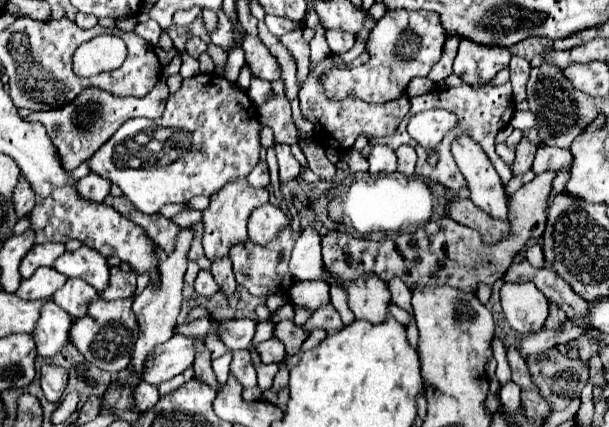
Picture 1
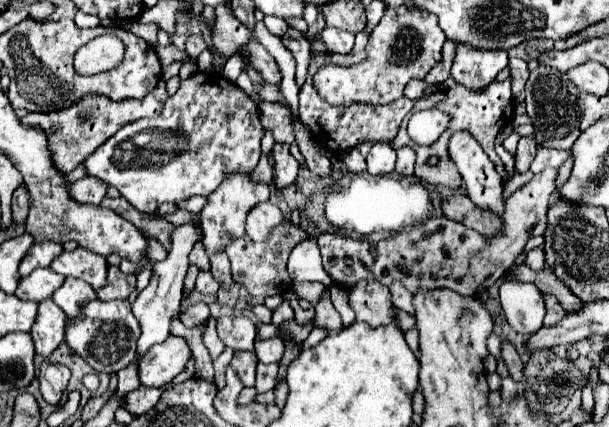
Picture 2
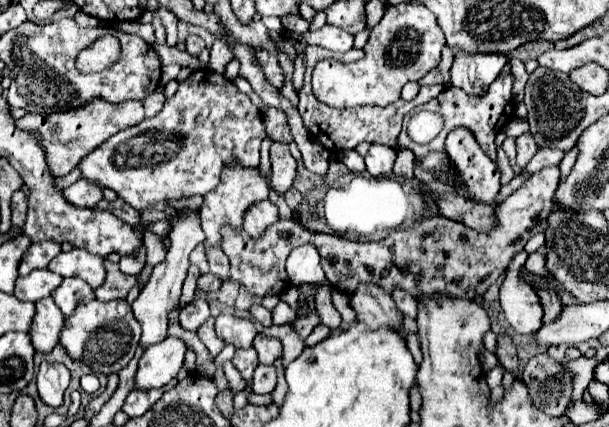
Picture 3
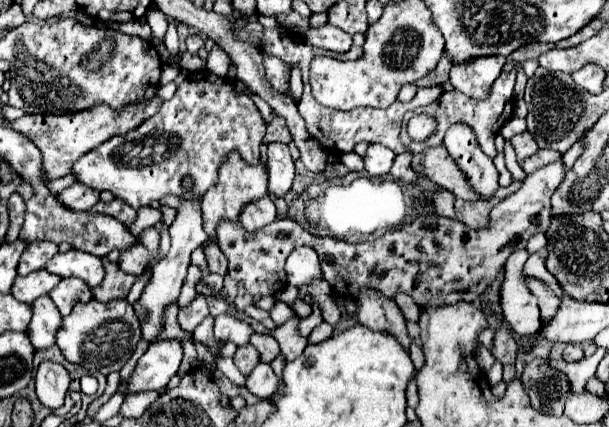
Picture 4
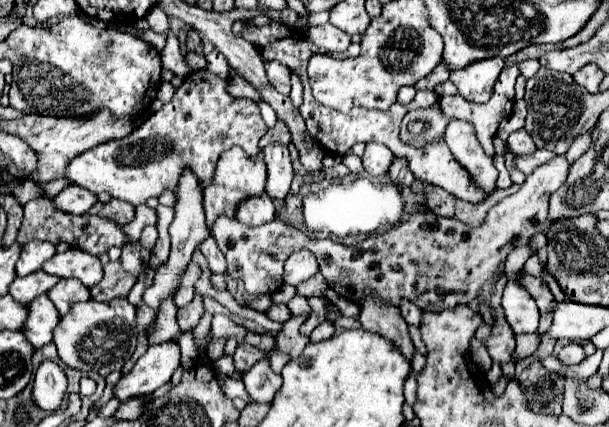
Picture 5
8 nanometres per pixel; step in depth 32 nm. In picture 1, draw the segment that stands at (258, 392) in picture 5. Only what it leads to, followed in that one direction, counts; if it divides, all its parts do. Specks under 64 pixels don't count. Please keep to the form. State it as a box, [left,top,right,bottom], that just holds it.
[258,364,278,392]

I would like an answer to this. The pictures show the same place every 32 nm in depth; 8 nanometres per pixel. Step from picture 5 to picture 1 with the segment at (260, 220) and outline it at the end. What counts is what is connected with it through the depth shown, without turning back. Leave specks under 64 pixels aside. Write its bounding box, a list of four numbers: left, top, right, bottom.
[248,204,290,244]

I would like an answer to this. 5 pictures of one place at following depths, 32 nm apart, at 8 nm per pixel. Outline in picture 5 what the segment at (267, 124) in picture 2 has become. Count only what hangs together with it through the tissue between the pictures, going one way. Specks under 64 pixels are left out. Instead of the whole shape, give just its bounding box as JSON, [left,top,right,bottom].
[258,120,290,150]

